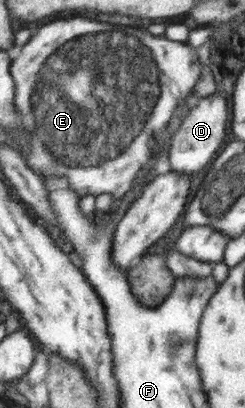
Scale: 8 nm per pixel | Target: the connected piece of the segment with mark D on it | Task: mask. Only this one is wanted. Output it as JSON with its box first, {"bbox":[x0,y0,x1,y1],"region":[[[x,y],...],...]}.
{"bbox":[168,92,226,175],"region":[[[214,92],[208,96],[199,98],[196,105],[190,109],[180,122],[179,128],[173,133],[168,148],[168,165],[170,170],[182,175],[194,175],[214,157],[218,151],[222,137],[224,137],[224,127],[226,127],[226,101],[220,97],[220,93]]]}

